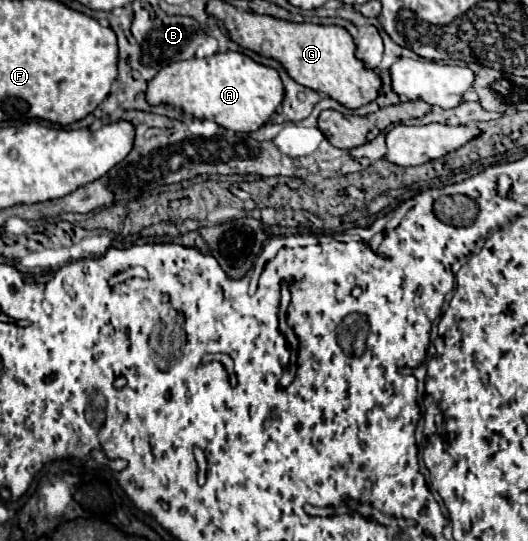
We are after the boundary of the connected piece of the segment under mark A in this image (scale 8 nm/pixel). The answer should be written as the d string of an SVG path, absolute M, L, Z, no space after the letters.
M240 51L214 53L204 59L186 59L170 63L148 81L146 99L150 105L172 105L198 117L210 119L220 127L240 133L260 129L284 101L284 85L278 71L270 65L256 63Z

